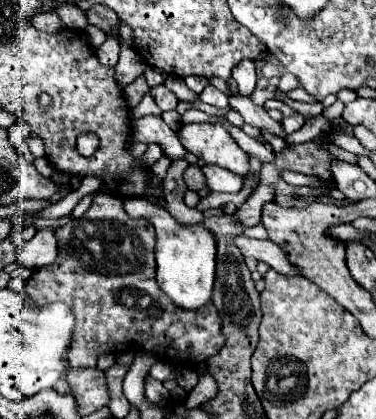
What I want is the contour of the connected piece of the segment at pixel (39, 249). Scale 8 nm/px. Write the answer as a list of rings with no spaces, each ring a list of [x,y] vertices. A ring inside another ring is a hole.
[[[37,228],[37,234],[19,250],[19,262],[29,270],[39,270],[57,258],[55,228]]]

